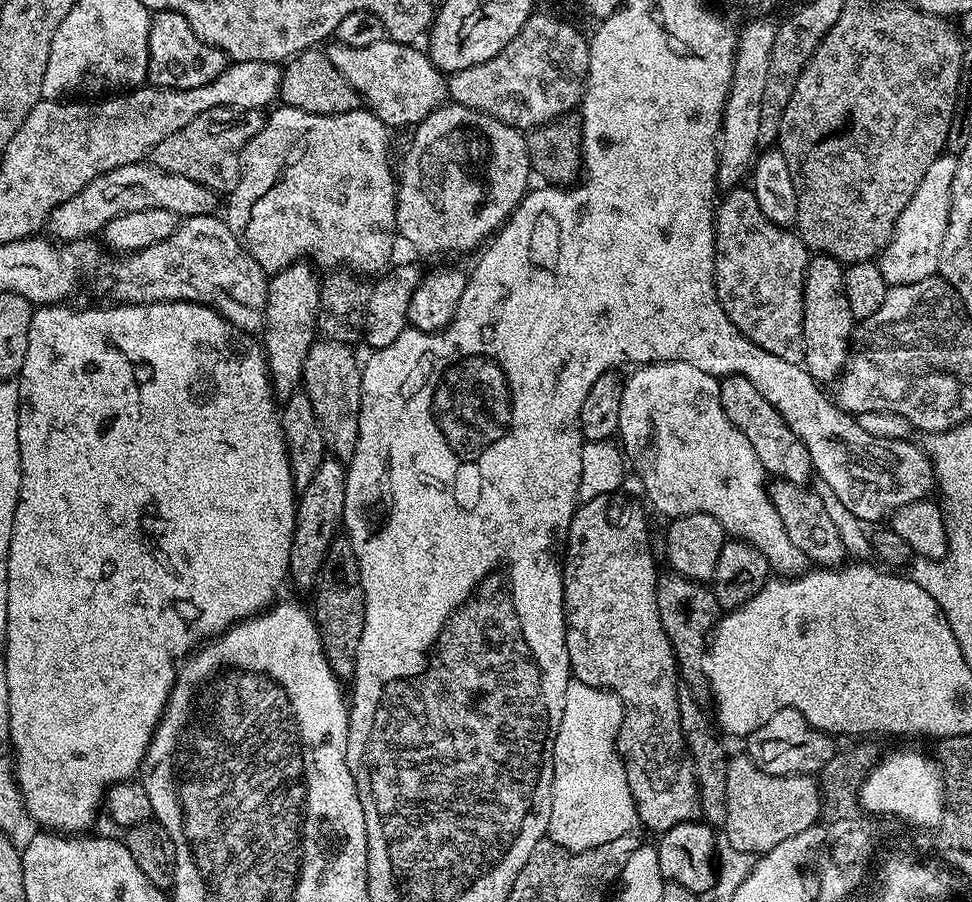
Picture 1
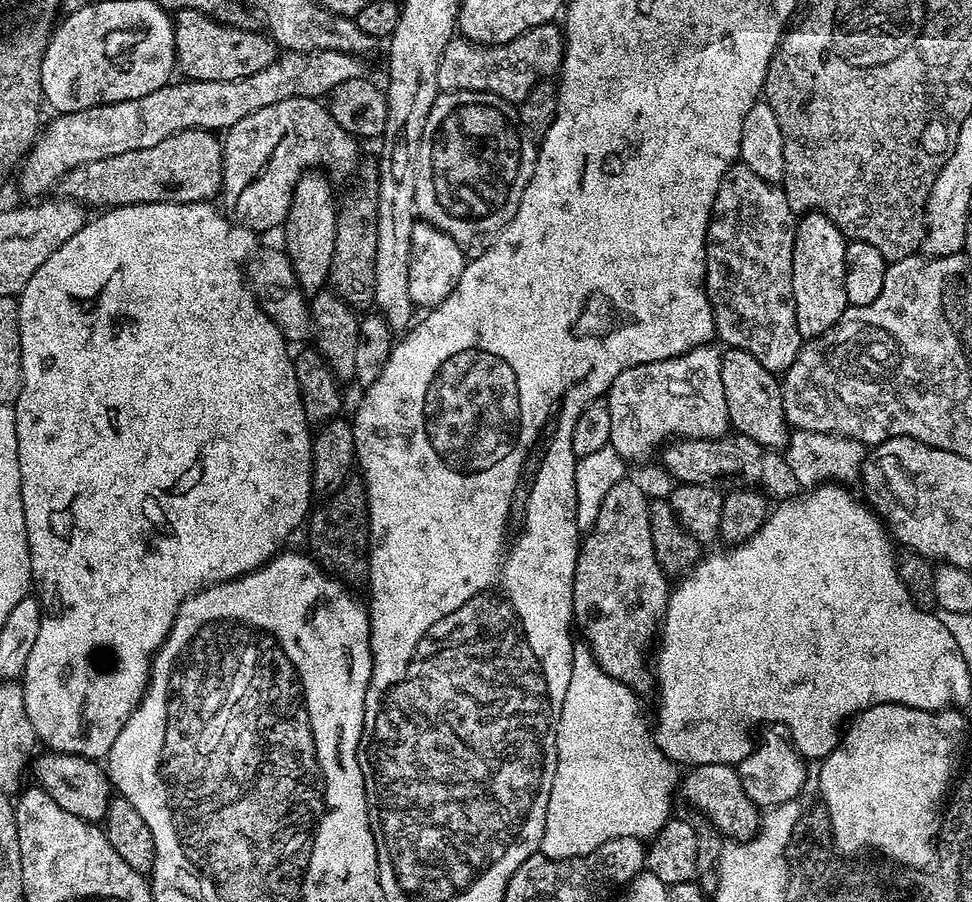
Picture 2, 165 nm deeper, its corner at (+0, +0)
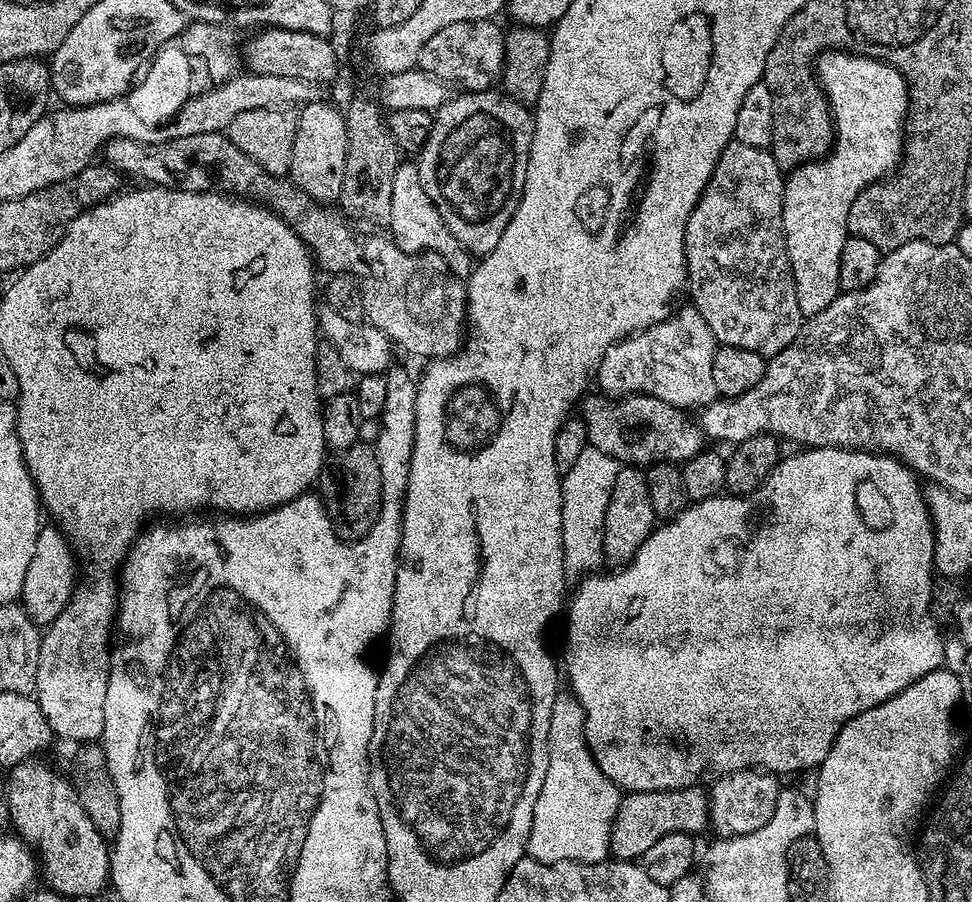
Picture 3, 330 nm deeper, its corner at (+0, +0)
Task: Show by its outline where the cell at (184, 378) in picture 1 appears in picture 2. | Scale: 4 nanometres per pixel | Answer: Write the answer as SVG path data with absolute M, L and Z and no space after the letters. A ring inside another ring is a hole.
M208 202L202 204L121 204L118 208L101 211L97 220L96 217L89 219L88 223L82 226L82 230L74 234L74 238L66 238L66 242L62 242L62 246L58 246L58 250L54 250L54 254L50 254L50 258L46 258L46 262L42 262L38 270L34 270L30 282L26 282L26 286L20 291L18 297L20 353L22 354L22 390L14 405L16 437L18 438L18 470L20 471L20 493L22 494L22 510L26 518L26 538L30 550L34 595L40 601L38 638L35 639L34 646L30 649L30 658L26 658L22 687L26 714L30 718L30 726L34 726L37 741L41 745L45 744L44 748L53 753L84 756L93 761L107 757L110 746L114 746L114 738L118 738L122 726L131 718L132 711L140 705L140 699L144 697L144 692L148 689L148 673L152 671L152 658L162 646L162 642L168 639L170 630L174 626L174 618L182 602L186 602L186 598L190 598L195 592L201 592L203 588L208 588L212 584L226 584L229 580L245 576L247 572L261 568L263 564L273 560L287 545L284 543L291 538L292 531L299 524L301 527L307 521L310 509L313 507L312 437L314 432L300 401L298 378L292 365L294 356L291 351L288 353L290 344L284 339L282 330L274 326L272 319L256 303L256 294L252 291L246 279L245 269L242 267L247 265L257 251L257 233L233 222L223 211L215 212L212 206Z

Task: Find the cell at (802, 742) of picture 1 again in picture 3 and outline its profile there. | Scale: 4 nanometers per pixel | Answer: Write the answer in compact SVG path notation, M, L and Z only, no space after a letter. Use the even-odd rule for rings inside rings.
M752 766L741 772L727 772L724 776L715 777L711 781L712 788L707 789L711 831L716 831L721 837L741 836L766 826L778 806L782 791L782 784L776 780L779 779L773 773L757 770Z

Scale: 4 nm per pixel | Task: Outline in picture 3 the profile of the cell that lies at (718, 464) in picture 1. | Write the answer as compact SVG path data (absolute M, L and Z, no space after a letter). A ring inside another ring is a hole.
M685 306L681 312L680 309L673 311L672 315L662 322L637 332L634 336L627 336L625 340L620 340L612 346L602 358L594 380L597 385L600 383L599 391L609 397L619 398L640 393L652 395L681 410L702 410L718 396L714 382L714 354L717 347L710 326L706 326L706 318L702 318L696 308Z

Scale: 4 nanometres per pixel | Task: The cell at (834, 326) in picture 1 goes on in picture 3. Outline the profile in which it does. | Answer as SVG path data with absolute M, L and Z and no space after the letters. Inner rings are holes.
M825 50L820 53L814 64L814 72L818 77L818 84L822 89L823 95L826 97L832 109L832 123L834 125L834 143L832 151L827 156L821 156L818 160L809 160L807 164L799 164L798 167L791 169L787 173L784 181L784 201L782 202L782 226L784 227L784 237L786 238L786 246L788 247L788 257L790 258L790 266L792 267L792 277L796 283L796 293L798 294L798 306L800 307L801 317L816 316L822 310L826 310L826 306L830 306L830 302L834 302L836 297L840 295L840 279L838 278L838 262L842 262L842 246L849 238L848 219L850 218L850 206L854 202L854 198L858 198L858 194L862 194L862 190L869 184L883 181L889 174L895 173L902 163L904 154L904 142L906 139L906 121L908 118L908 109L910 107L910 97L908 94L908 83L904 81L904 76L897 68L891 68L882 60L871 60L868 56L858 56L854 52L845 52L843 50Z

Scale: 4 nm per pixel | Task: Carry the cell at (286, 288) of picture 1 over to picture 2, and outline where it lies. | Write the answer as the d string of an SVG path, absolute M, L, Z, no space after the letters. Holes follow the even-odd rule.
M308 170L294 186L288 217L283 222L283 251L292 261L292 269L305 293L315 294L328 284L330 258L334 258L334 234L338 200L332 197L333 181L323 171Z

